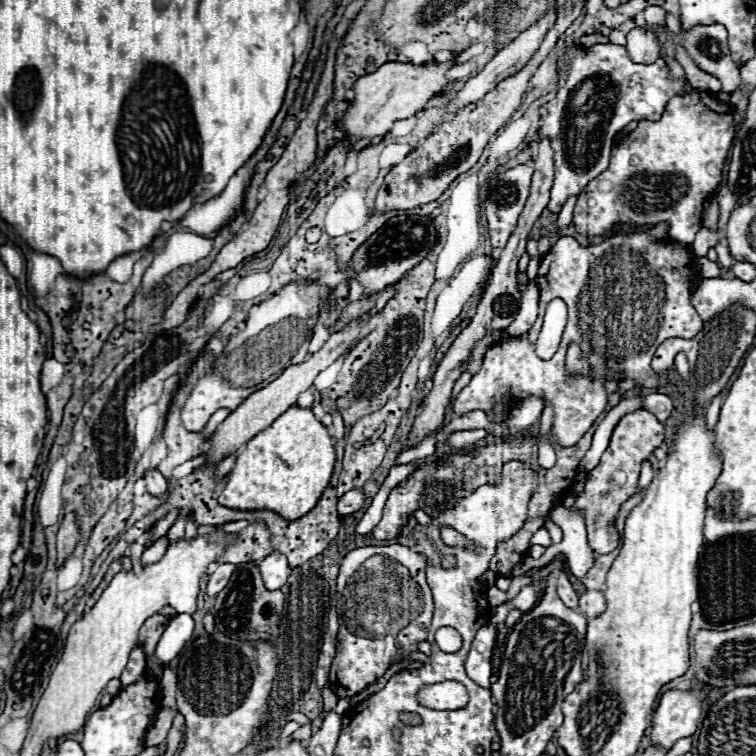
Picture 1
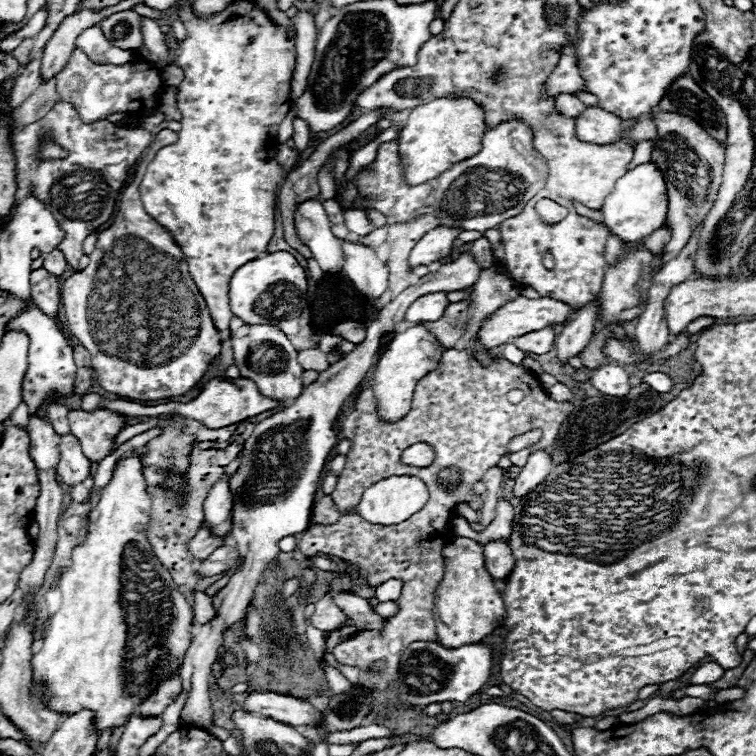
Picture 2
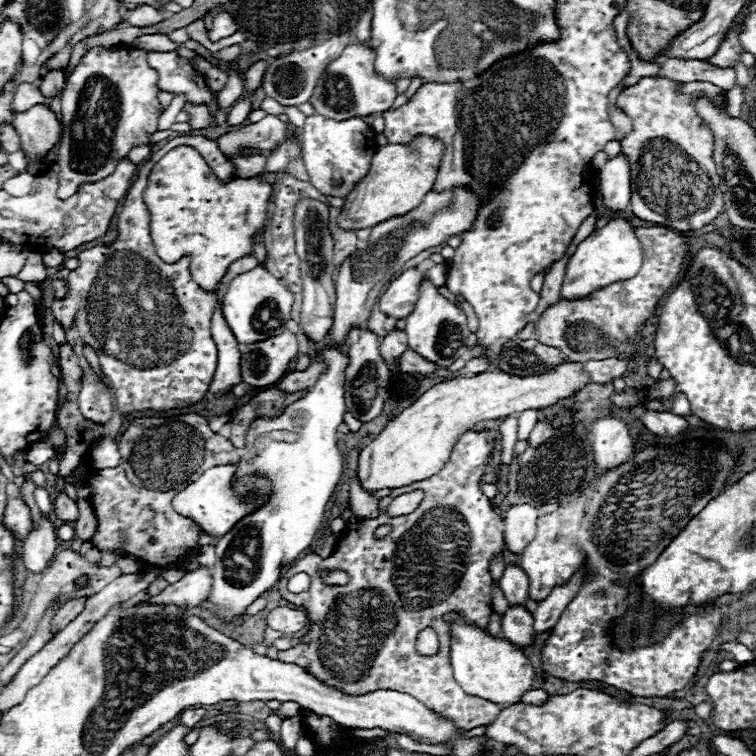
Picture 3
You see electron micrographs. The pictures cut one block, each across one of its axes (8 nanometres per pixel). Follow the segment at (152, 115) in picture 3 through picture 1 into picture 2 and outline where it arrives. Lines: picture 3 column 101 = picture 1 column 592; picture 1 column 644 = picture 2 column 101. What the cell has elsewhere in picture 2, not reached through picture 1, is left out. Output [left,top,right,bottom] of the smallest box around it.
[56,50,164,124]

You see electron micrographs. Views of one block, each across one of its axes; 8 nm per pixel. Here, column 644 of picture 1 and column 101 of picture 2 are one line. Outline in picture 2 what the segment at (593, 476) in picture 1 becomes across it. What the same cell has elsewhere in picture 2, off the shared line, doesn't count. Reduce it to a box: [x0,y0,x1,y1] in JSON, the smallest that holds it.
[70,410,126,462]

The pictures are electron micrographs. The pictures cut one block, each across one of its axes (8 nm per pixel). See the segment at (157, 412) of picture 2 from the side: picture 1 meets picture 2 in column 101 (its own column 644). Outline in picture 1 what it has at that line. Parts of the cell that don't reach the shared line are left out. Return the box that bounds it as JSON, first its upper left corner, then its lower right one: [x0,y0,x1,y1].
[644,394,672,422]

